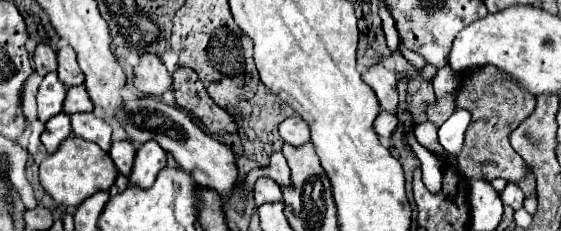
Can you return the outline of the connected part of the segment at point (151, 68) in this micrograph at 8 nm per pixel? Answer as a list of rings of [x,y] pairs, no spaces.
[[[144,54],[134,68],[134,86],[150,96],[162,96],[172,86],[172,76],[156,54]]]

